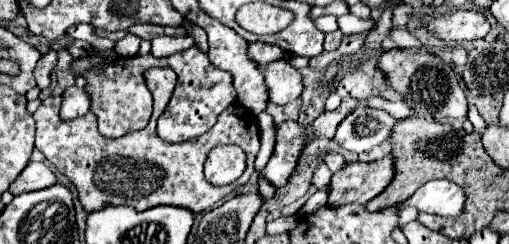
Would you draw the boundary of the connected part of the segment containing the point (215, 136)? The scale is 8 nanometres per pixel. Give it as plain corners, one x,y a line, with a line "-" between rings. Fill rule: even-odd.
149,68
145,72
145,80
153,95
151,120
143,130
131,132
123,138
115,138
115,140
103,138
97,130
97,118
91,112
87,112
85,116
75,118
75,120
67,120
67,122
59,120
61,100
55,96
43,100
41,106
37,108
37,112
33,114
33,118
37,122
35,148
39,152
43,152
43,156
63,176
67,176
75,184
75,188
79,192
79,202
83,204
83,210
87,214
97,212
99,208
105,208
105,206
131,206
131,208
143,212
143,210
149,210
149,208
161,206
161,204
181,206
195,214
207,212
219,200
223,200
227,194
231,194
237,188
241,188
243,184
247,184
247,180
255,172
253,162
259,152
259,128
257,128
257,120
251,112
247,112
239,104
233,104
219,114
215,126
209,132
205,132
185,144
171,144
157,136
155,122
157,122
159,114
164,112
165,106
172,96
177,75
171,68
-
220,144
237,144
247,154
247,170
243,172
239,182
233,182
223,188
211,186
203,178
203,162
205,162
209,150

